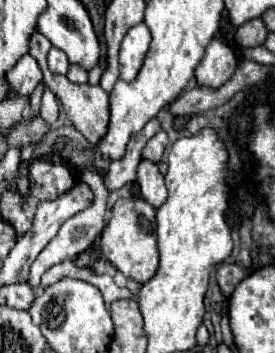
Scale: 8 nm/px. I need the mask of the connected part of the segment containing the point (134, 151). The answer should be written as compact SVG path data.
M151 118L145 124L145 128L133 140L129 140L125 156L121 160L115 160L115 162L109 164L109 170L103 176L103 182L105 182L105 186L107 186L109 192L119 190L119 188L123 188L129 182L135 182L135 178L137 178L137 164L141 160L141 150L143 150L143 146L147 144L147 140L157 130L161 130L161 122L157 118Z

